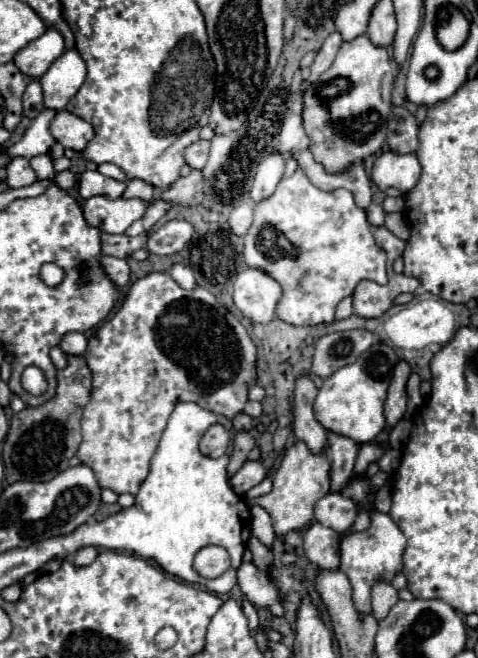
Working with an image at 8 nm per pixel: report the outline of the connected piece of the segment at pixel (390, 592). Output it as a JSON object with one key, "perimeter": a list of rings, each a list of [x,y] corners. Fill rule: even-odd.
{"perimeter":[[[377,583],[373,587],[373,617],[377,621],[383,621],[389,613],[389,609],[399,601],[399,595],[397,595],[397,589],[393,589],[389,583]]]}

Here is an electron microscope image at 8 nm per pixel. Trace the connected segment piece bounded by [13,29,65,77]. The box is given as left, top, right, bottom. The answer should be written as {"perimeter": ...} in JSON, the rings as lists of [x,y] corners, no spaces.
{"perimeter":[[[47,29],[41,37],[31,41],[27,47],[19,49],[13,63],[21,73],[31,77],[41,77],[63,51],[65,43],[61,33],[55,29]]]}

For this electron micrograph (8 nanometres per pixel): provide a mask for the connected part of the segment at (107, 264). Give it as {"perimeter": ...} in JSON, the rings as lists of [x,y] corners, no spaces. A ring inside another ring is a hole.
{"perimeter":[[[101,257],[101,267],[105,269],[107,277],[117,285],[117,287],[125,287],[129,283],[129,265],[125,259],[119,257]]]}

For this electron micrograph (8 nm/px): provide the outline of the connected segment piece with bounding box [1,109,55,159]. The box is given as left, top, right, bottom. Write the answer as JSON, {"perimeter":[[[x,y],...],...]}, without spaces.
{"perimeter":[[[53,109],[41,111],[33,119],[33,123],[29,125],[29,129],[23,133],[23,137],[15,145],[5,147],[1,153],[7,155],[9,159],[15,159],[15,157],[27,157],[27,159],[31,159],[35,155],[49,153],[51,145],[55,143],[55,139],[49,133],[49,123],[51,123],[53,117],[55,117]]]}

